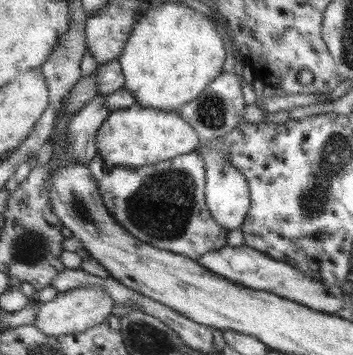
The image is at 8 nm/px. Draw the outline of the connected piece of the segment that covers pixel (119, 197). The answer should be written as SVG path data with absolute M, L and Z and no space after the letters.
M195 151L192 153L185 154L184 156L178 156L174 159L169 160L166 164L160 162L154 165L146 165L144 167L136 168L123 168L116 167L116 165L109 165L106 162L106 159L102 155L94 157L94 159L89 163L92 175L94 175L94 180L98 183L98 189L102 193L104 199L104 205L108 207L108 211L116 218L116 221L120 222L120 225L124 226L124 229L127 229L135 235L139 240L145 241L150 245L156 246L158 249L166 249L172 253L178 253L186 257L191 257L192 259L199 261L200 256L203 256L206 252L211 252L220 248L223 248L227 245L227 230L223 226L216 222L210 214L210 211L207 209L206 204L206 170L204 169L204 161L200 159L200 155Z

